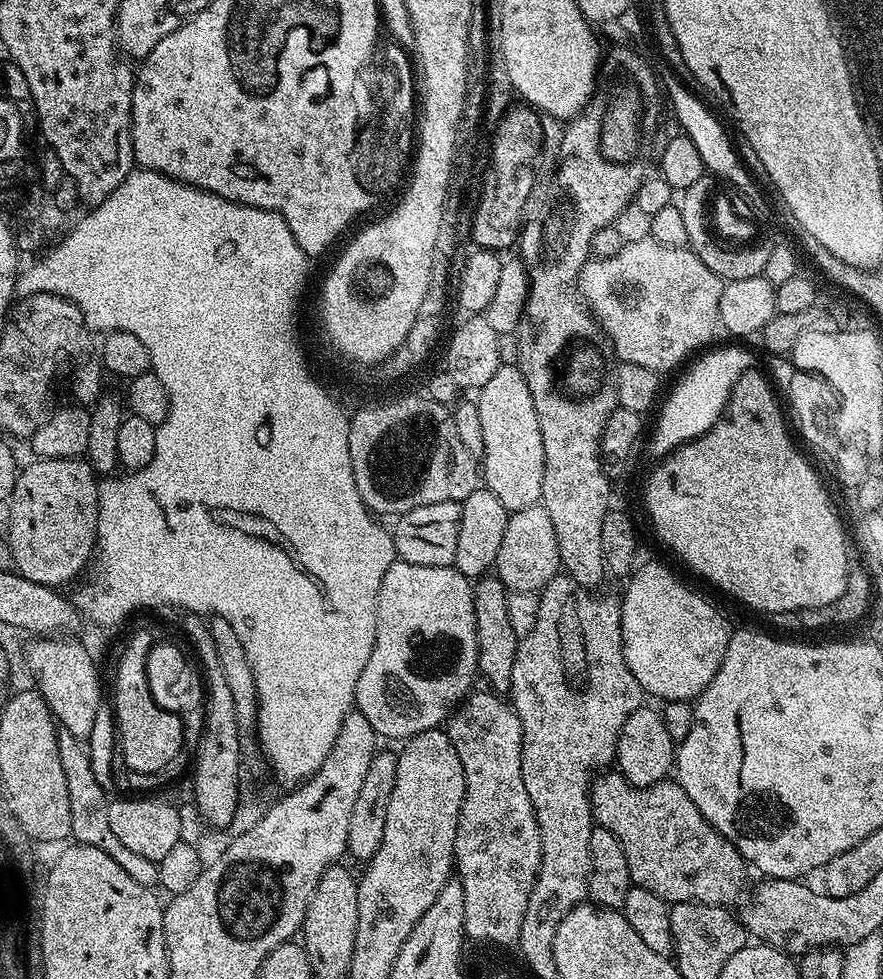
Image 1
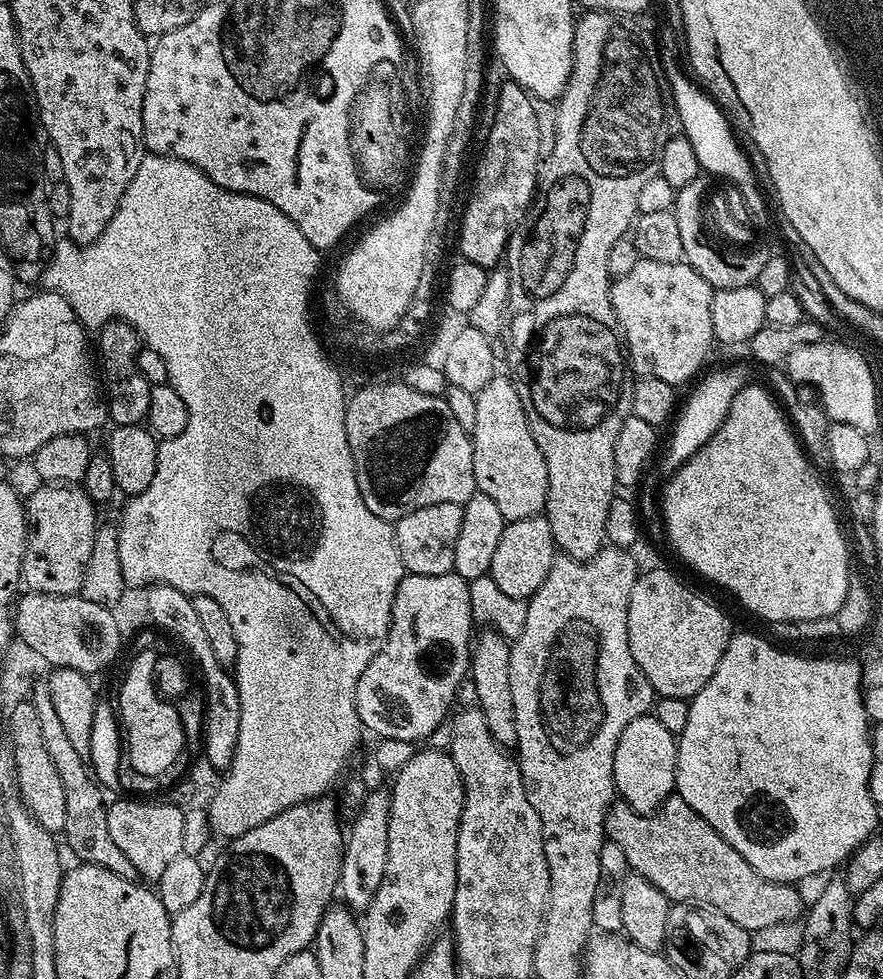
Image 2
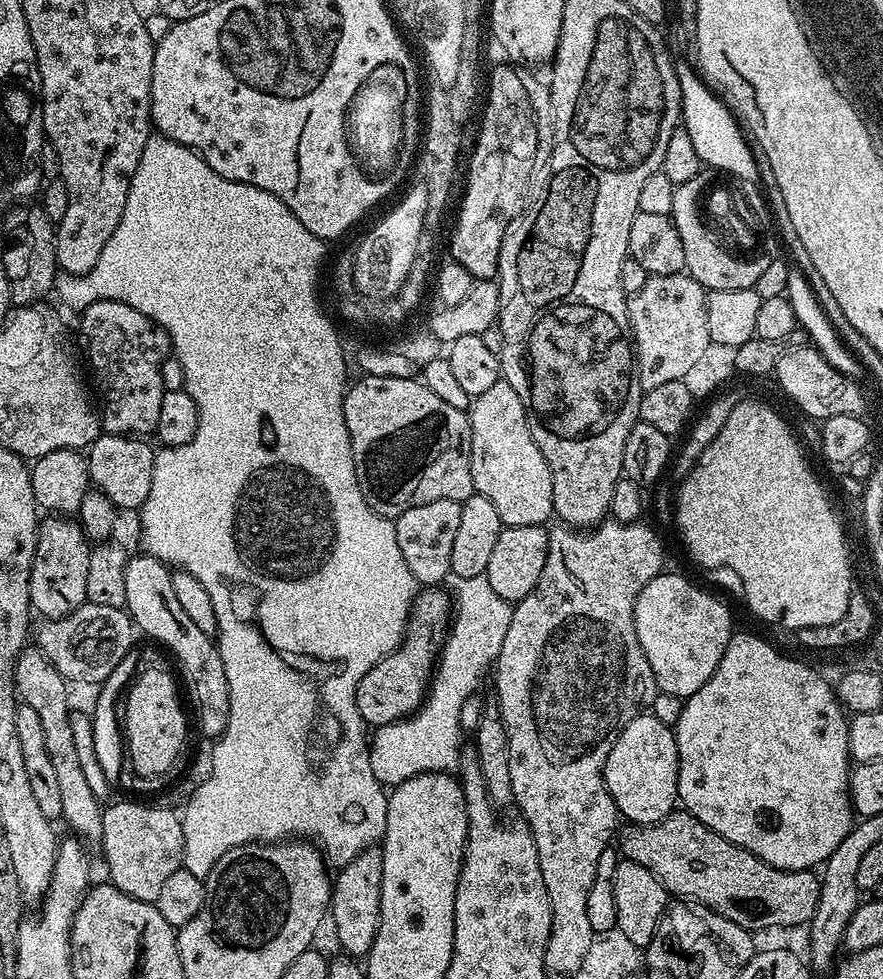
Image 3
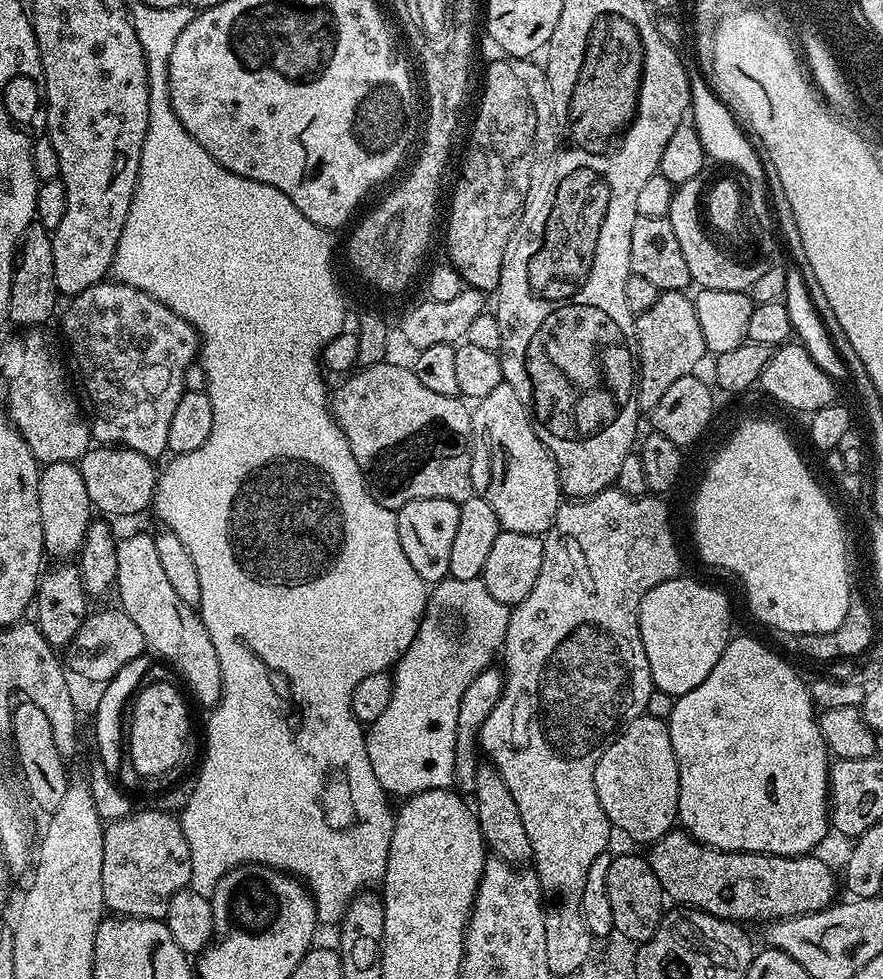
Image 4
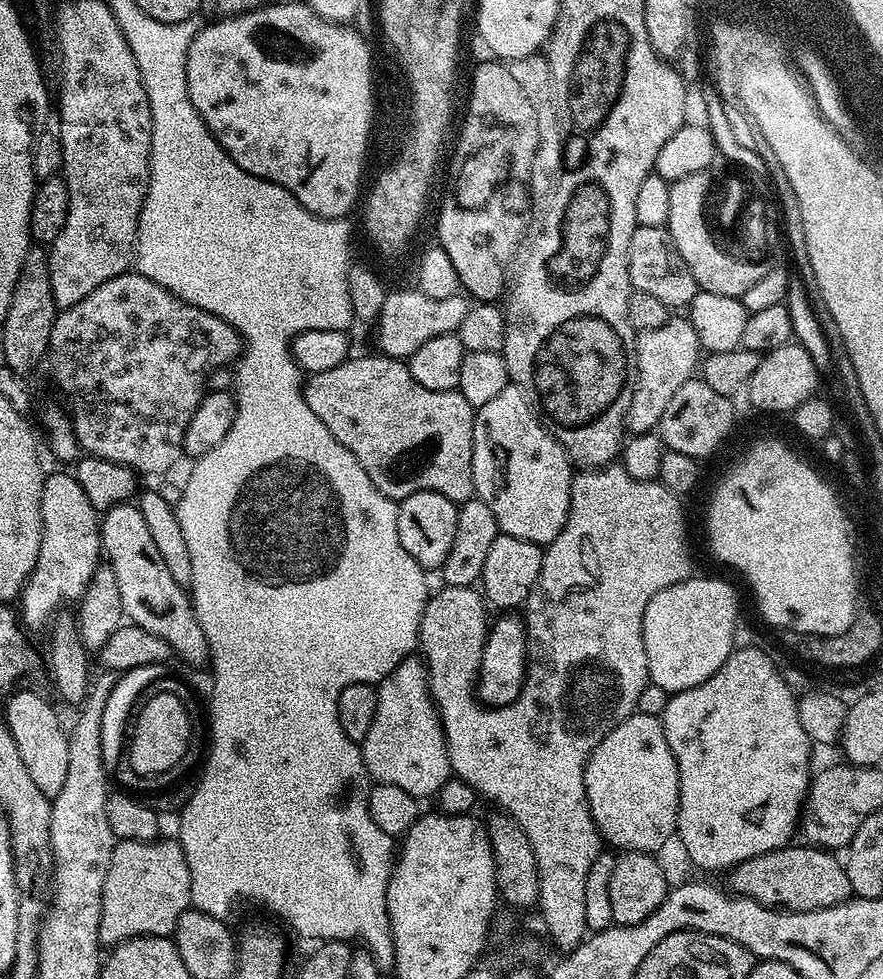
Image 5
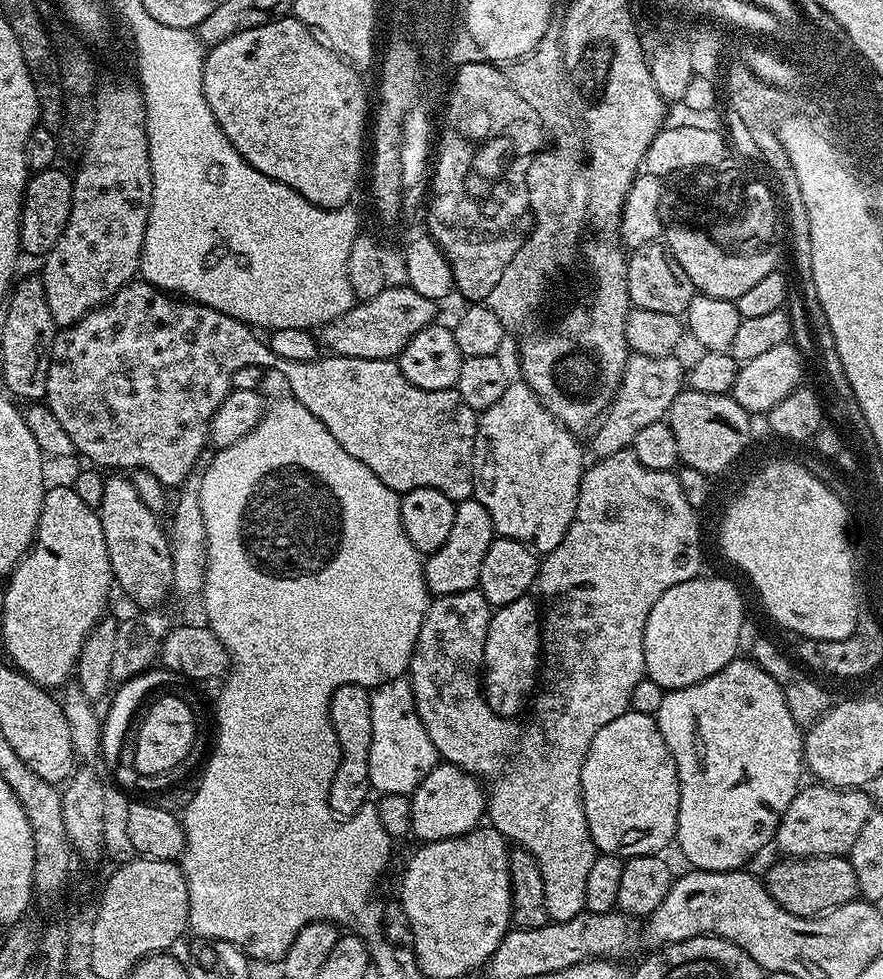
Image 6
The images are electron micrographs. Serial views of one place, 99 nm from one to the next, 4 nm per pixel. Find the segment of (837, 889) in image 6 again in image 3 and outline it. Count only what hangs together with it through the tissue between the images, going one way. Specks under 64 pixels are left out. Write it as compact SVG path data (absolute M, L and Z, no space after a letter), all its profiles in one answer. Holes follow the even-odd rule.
M674 810L657 824L625 823L619 829L618 844L619 840L623 859L638 862L638 866L646 866L646 870L650 870L650 874L654 874L654 878L658 878L661 886L673 897L705 904L738 926L749 930L764 926L798 926L807 925L814 918L821 879L815 871L782 870L770 866L762 862L762 858L750 854L750 850L722 838L686 811Z

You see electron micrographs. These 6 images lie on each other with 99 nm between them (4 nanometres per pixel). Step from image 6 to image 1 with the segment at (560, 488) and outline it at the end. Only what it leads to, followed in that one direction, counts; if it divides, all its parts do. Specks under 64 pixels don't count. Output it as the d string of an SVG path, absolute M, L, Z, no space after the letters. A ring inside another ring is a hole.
M501 364L498 370L494 370L494 378L490 378L490 382L486 382L486 386L482 386L478 390L476 409L478 418L482 422L482 442L484 443L483 487L489 488L494 494L494 498L498 498L498 502L502 502L502 506L506 506L509 513L541 503L542 474L544 473L542 430L538 426L534 398L530 398L530 386L526 386L526 378L520 373L517 365Z

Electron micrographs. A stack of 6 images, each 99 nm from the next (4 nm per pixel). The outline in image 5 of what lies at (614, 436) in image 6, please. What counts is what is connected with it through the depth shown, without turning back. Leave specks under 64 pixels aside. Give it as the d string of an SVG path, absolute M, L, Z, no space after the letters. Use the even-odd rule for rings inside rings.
M669 318L654 330L636 332L634 383L630 406L624 419L625 429L629 433L650 432L659 425L662 410L666 410L666 402L670 402L682 382L693 379L701 352L698 334L694 334L694 326L687 318Z

